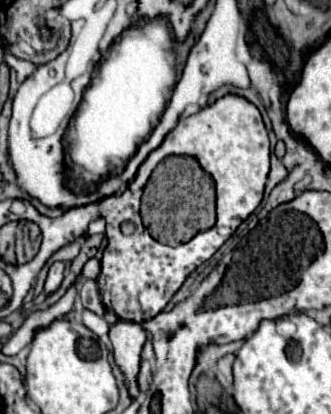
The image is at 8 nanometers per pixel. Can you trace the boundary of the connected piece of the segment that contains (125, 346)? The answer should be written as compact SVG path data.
M119 320L111 326L109 338L113 342L113 356L115 364L125 374L125 384L131 398L139 396L139 364L141 364L141 348L145 344L145 330L141 330L141 324L137 322L125 322Z

